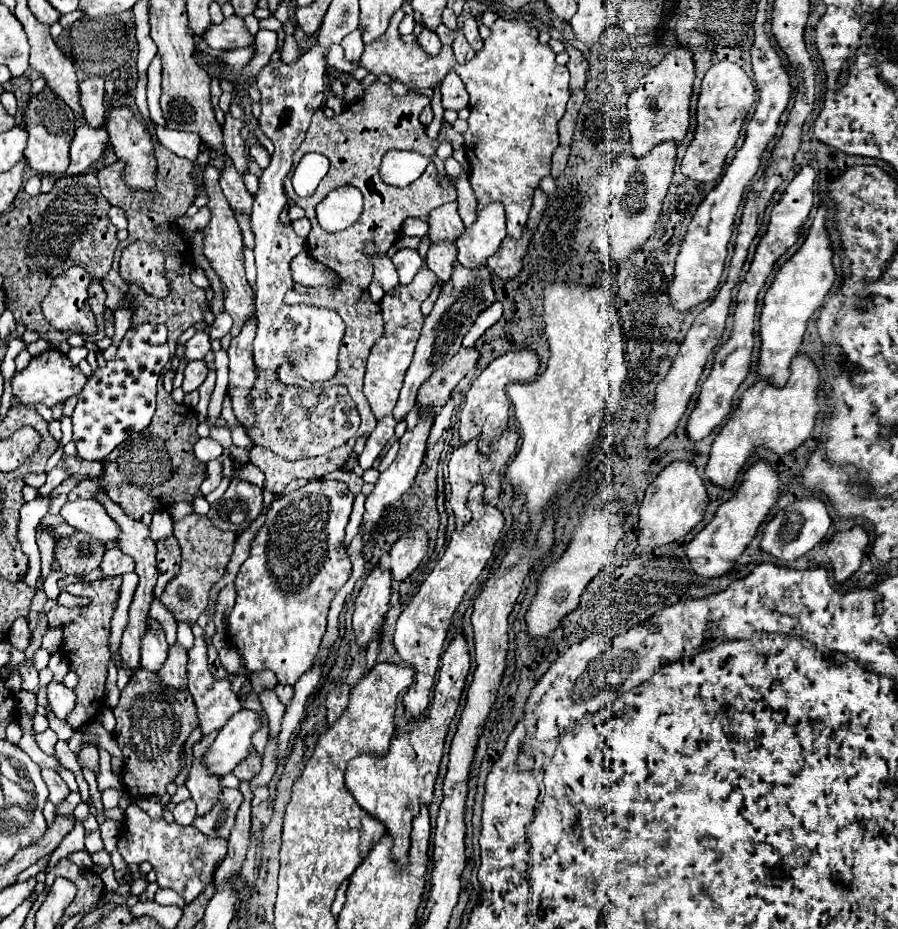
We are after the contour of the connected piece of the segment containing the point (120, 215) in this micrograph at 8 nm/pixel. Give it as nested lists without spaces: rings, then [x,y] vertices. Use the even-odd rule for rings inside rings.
[[[111,206],[108,217],[118,230],[127,228],[127,218],[121,208],[117,206]]]

